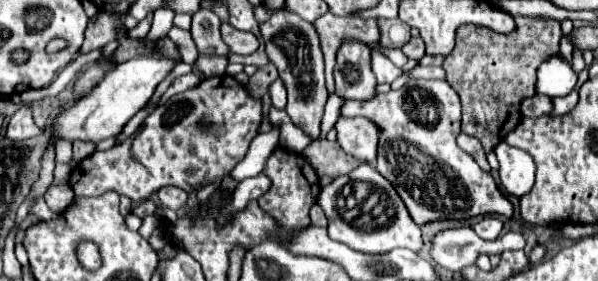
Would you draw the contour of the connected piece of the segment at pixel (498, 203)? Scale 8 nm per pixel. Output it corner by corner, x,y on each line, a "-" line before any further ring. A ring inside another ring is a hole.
409,80
401,90
391,90
387,94
377,94
375,100
355,102
347,100
341,106
341,116
355,118
363,116
379,128
377,144
377,170
387,178
397,194
403,198
411,218
423,226
441,220
467,220
485,214
501,214
511,218
513,204
501,194
493,176
483,172
477,162
457,146
457,136
461,132
461,104
457,92
443,80

